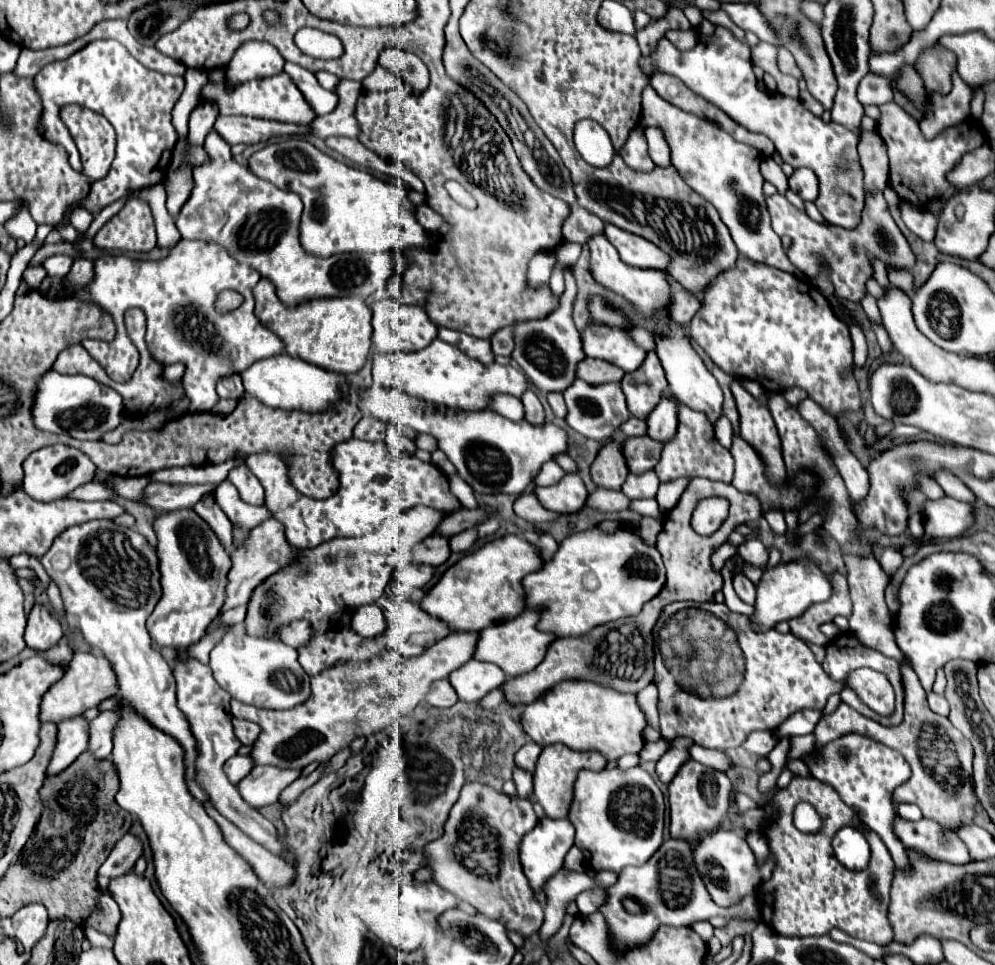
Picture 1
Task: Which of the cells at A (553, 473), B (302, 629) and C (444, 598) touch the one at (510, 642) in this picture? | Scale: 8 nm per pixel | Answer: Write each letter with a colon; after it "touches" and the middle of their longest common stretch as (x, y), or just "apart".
A: apart
B: apart
C: touches (501, 621)

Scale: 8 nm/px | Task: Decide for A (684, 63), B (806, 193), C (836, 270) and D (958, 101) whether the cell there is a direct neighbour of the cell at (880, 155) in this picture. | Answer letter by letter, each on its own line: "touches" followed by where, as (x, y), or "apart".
A: touches (860, 163)
B: apart
C: touches (873, 189)
D: apart

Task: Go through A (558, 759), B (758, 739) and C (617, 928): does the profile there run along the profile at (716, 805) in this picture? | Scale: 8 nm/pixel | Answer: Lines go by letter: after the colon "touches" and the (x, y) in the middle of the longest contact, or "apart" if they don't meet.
A: apart
B: apart
C: touches (682, 839)

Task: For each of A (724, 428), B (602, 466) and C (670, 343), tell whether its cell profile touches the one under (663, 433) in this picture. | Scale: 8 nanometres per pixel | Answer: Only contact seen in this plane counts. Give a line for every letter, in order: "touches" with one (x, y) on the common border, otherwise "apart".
A: apart
B: apart
C: touches (674, 397)

